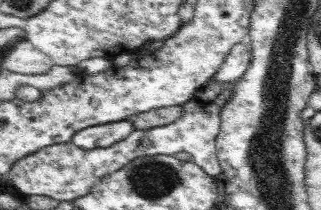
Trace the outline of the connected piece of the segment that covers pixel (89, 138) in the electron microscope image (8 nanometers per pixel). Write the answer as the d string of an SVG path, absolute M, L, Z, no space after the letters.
M125 119L85 128L84 130L76 132L72 136L71 142L75 144L75 146L85 150L109 148L109 146L115 144L115 142L127 138L134 130L134 123Z

